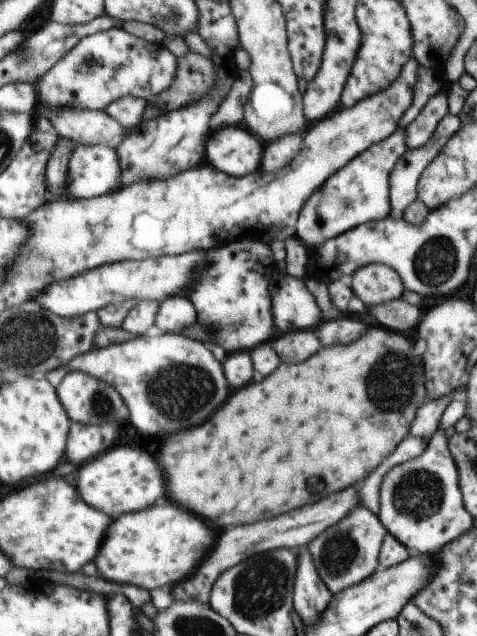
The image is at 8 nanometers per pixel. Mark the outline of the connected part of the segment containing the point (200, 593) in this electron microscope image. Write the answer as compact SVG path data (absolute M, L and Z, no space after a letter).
M360 484L350 487L350 489L344 489L342 493L334 493L330 497L324 497L320 503L304 505L304 507L294 509L290 513L284 513L280 517L258 521L258 523L244 525L244 527L240 525L240 527L234 527L234 529L226 531L218 539L210 557L206 557L206 561L196 569L194 579L190 577L188 581L180 581L169 589L172 598L176 601L196 601L200 605L208 606L211 587L222 575L222 572L258 553L266 553L274 549L280 549L280 547L286 547L286 549L306 547L322 531L330 529L332 525L338 525L352 509L356 509L358 505L363 505L362 501L358 499L358 489L360 489Z

